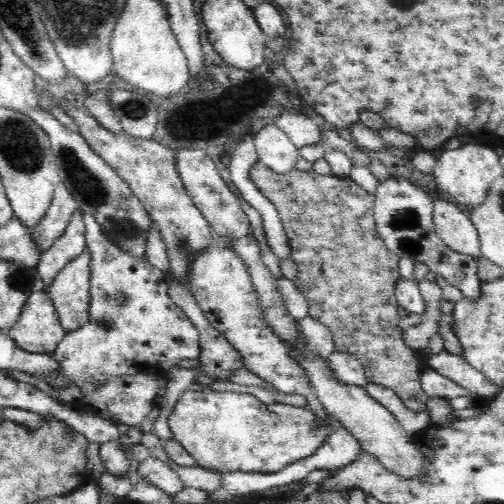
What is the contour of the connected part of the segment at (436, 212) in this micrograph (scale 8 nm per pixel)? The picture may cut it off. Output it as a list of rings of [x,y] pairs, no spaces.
[[[442,198],[433,200],[432,216],[437,235],[446,246],[462,254],[481,256],[478,231],[470,215],[458,208],[458,205]]]

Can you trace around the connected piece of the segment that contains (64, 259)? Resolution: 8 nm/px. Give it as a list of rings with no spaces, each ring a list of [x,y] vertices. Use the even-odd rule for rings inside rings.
[[[81,208],[76,209],[64,234],[42,252],[36,267],[42,277],[44,291],[56,278],[58,271],[87,248],[85,216],[83,214]]]

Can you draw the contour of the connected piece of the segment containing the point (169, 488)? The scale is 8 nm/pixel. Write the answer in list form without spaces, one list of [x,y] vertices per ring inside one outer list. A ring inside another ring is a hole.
[[[152,456],[140,463],[138,474],[142,476],[142,481],[160,488],[167,495],[181,494],[181,490],[185,489],[178,473],[165,462]]]

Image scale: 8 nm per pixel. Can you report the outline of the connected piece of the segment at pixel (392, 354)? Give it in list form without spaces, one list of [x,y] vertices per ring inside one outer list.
[[[258,160],[254,162],[254,166],[250,168],[250,177],[252,183],[256,185],[256,188],[268,198],[272,205],[276,207],[282,226],[286,231],[288,237],[288,245],[290,245],[290,259],[294,261],[294,264],[298,267],[298,274],[294,281],[294,284],[300,292],[306,297],[306,304],[308,305],[308,316],[314,320],[326,325],[326,328],[330,329],[330,336],[332,337],[332,343],[334,343],[334,351],[338,352],[350,352],[354,354],[356,358],[362,363],[366,370],[366,377],[370,384],[380,384],[385,388],[390,388],[393,392],[402,400],[402,403],[408,410],[413,412],[424,412],[426,410],[426,404],[428,397],[422,389],[422,381],[420,381],[420,374],[424,374],[424,370],[429,367],[428,357],[421,356],[420,349],[410,348],[406,341],[403,339],[405,330],[400,328],[400,316],[398,316],[398,301],[395,295],[395,288],[397,282],[400,280],[401,272],[399,269],[399,260],[401,259],[397,254],[386,246],[386,243],[380,238],[378,231],[375,227],[374,218],[374,195],[370,194],[367,190],[364,190],[356,181],[347,177],[346,179],[340,179],[333,175],[320,175],[312,168],[307,172],[294,169],[287,174],[279,174],[273,172],[271,168],[268,168],[262,161]]]

